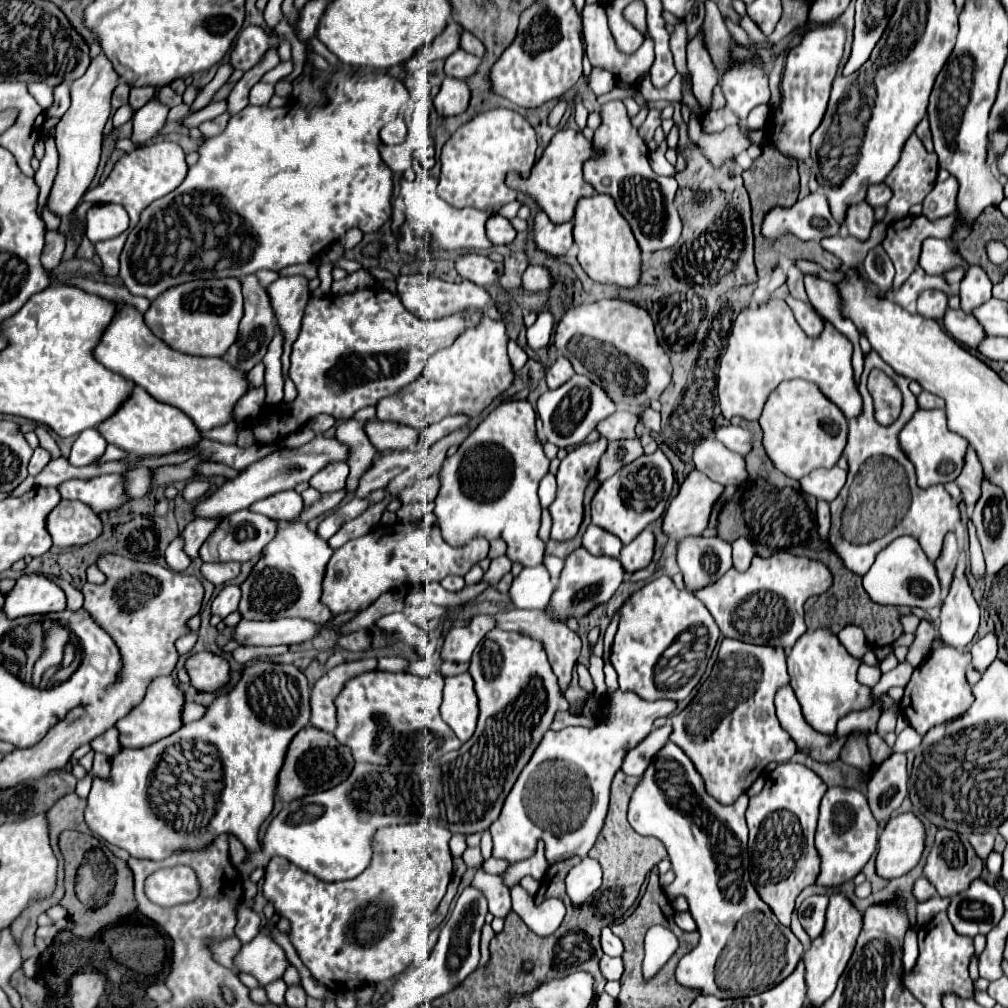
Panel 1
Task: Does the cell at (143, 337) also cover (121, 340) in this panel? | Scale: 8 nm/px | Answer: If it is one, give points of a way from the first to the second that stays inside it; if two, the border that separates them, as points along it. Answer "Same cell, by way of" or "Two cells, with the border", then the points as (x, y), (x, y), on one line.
Same cell, by way of (133, 328)

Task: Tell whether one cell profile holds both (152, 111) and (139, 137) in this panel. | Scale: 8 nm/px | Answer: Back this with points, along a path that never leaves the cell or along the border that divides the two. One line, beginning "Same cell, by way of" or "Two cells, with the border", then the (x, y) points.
Same cell, by way of (141, 122)

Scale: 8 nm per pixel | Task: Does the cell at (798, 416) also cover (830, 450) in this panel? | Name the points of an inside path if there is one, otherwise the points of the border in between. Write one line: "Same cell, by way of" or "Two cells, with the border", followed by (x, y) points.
Same cell, by way of (815, 431)

